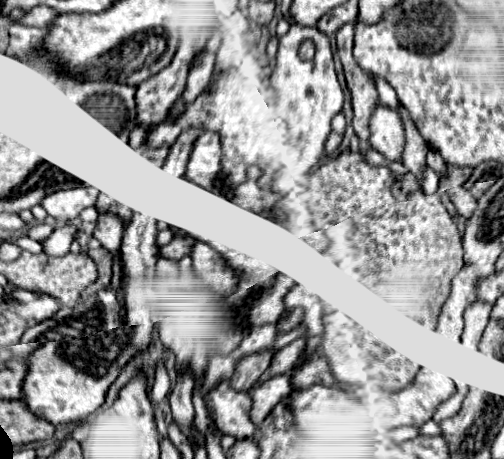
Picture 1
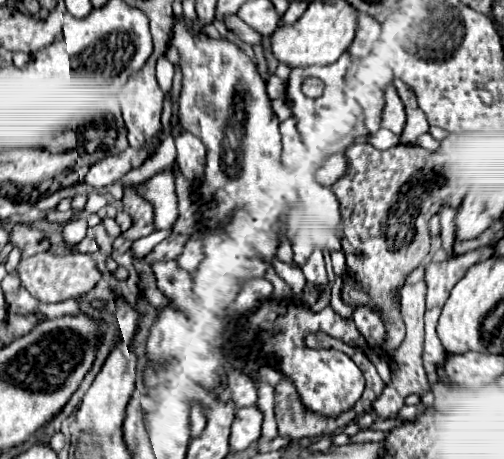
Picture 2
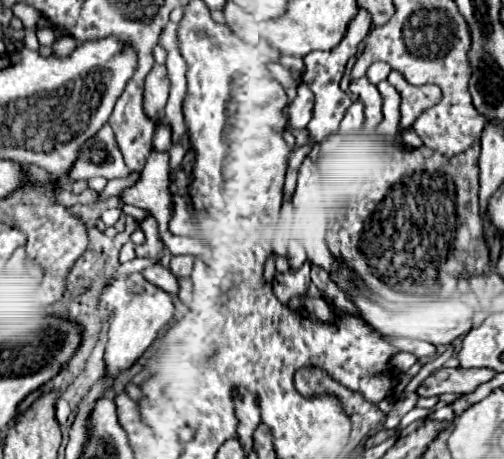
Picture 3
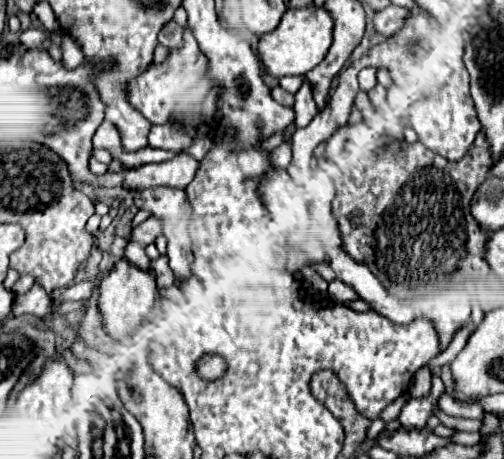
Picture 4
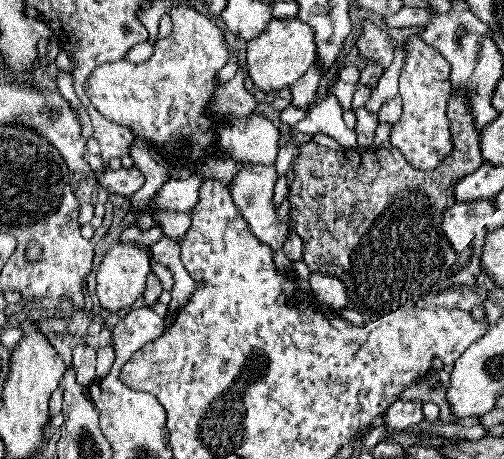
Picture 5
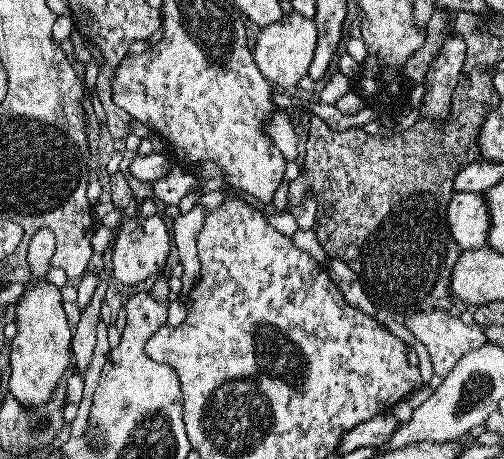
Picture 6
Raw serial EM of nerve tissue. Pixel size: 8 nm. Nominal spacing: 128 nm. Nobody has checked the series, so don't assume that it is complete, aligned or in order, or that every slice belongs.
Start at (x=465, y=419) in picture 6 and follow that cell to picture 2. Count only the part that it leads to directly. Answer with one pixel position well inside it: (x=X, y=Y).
(x=479, y=309)

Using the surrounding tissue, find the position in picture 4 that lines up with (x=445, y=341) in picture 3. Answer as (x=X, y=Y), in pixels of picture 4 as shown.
(x=445, y=342)

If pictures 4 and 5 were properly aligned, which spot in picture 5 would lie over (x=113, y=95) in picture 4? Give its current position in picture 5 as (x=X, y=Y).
(x=105, y=101)

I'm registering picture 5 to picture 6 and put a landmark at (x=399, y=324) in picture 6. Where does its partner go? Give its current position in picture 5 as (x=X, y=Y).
(x=413, y=311)

